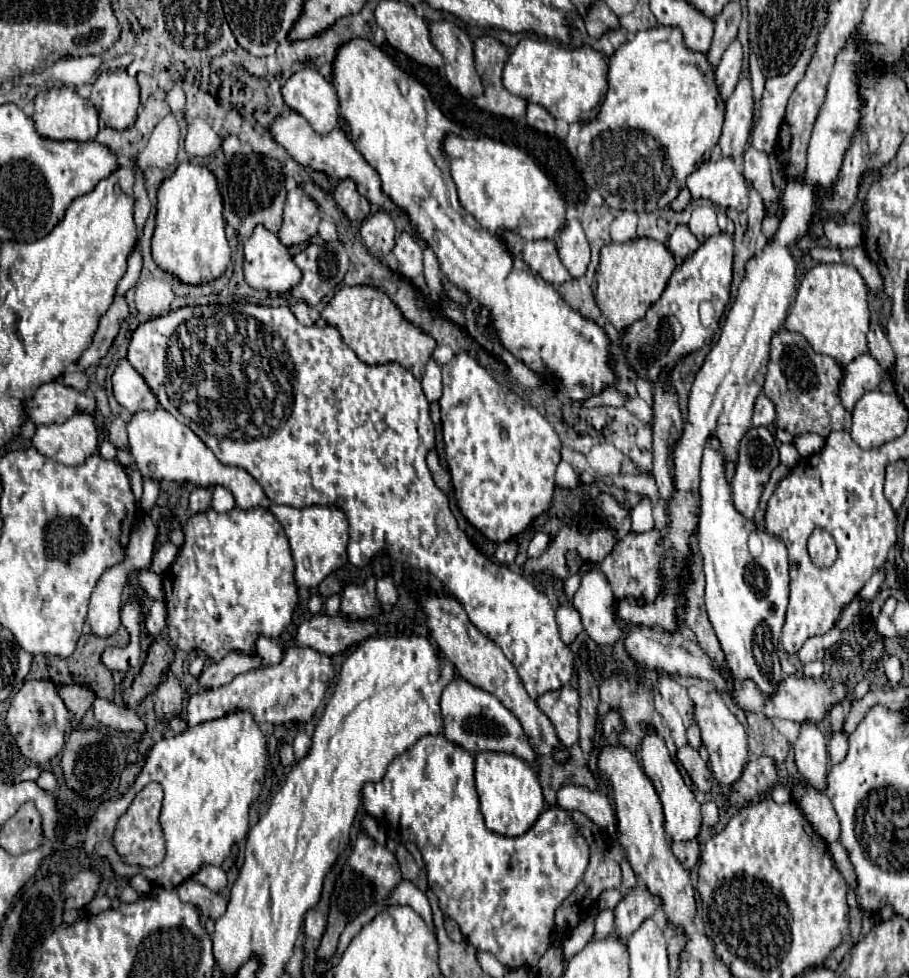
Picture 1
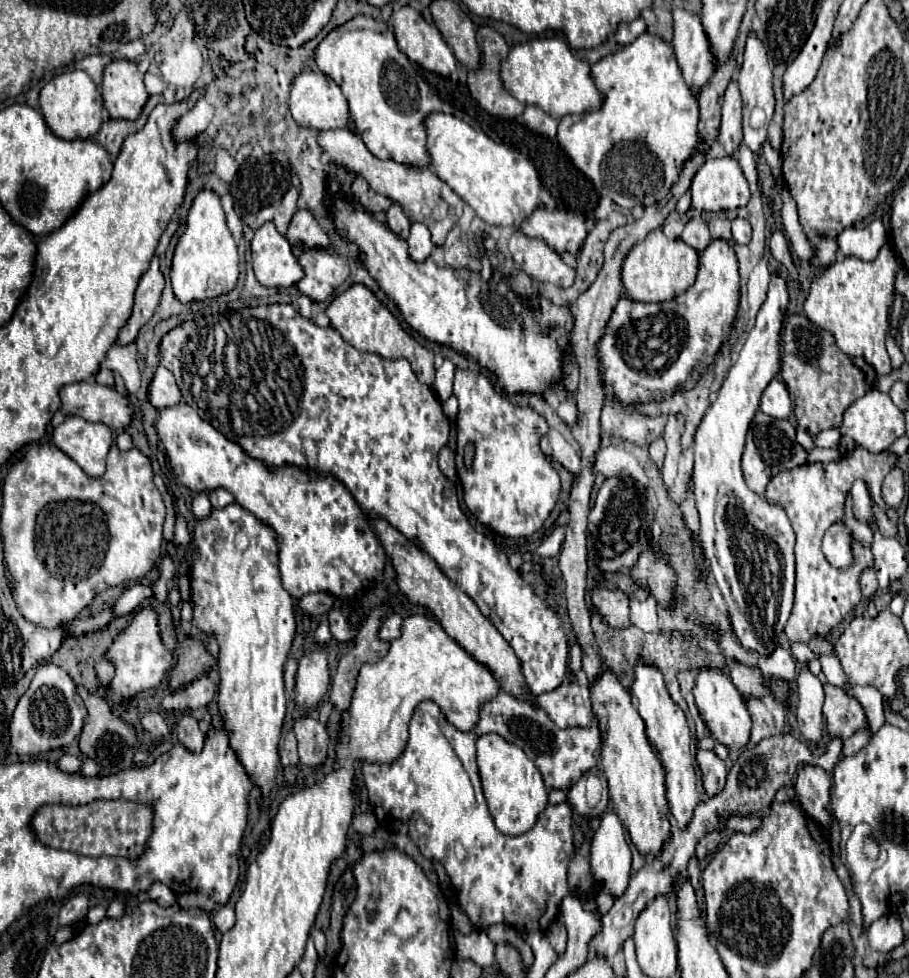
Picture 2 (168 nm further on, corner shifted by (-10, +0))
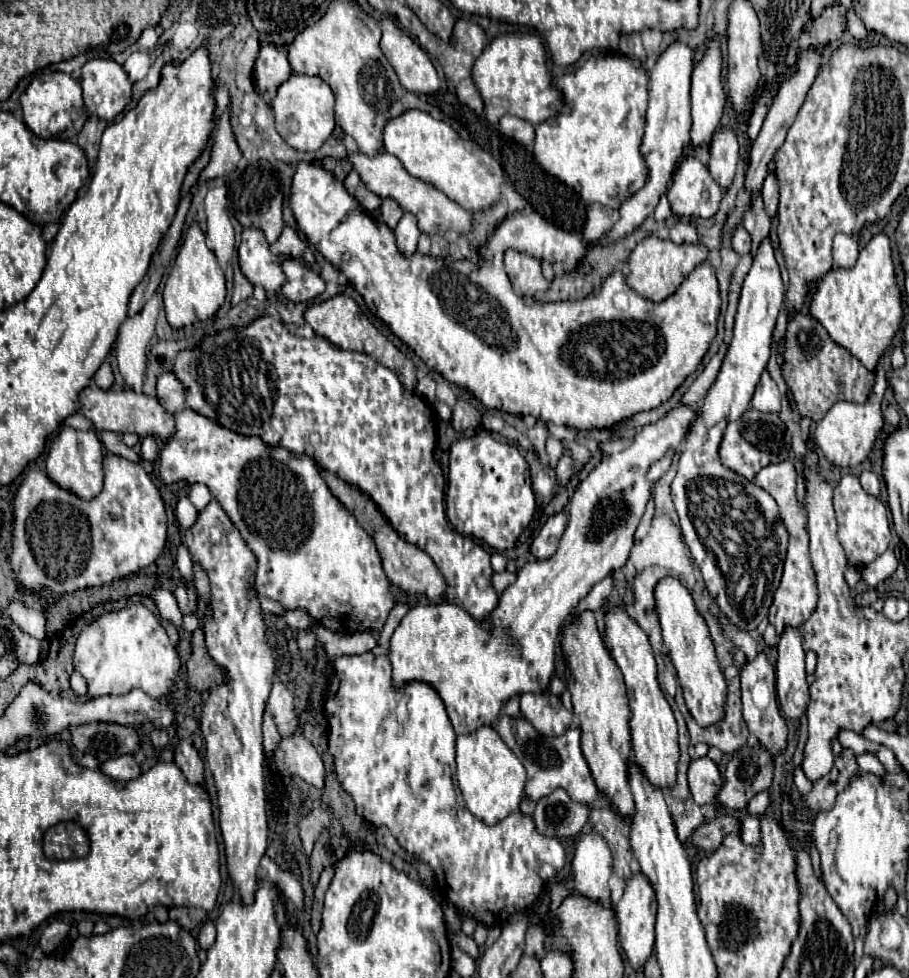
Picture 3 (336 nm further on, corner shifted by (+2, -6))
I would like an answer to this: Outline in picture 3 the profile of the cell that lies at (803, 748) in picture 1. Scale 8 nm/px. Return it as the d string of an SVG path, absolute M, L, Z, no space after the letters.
M787 629L781 635L777 651L777 699L781 711L785 719L801 719L809 705L809 685L799 629Z

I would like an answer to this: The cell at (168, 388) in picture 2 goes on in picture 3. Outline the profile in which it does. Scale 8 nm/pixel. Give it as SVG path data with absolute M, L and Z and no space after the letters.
M163 373L157 377L157 401L163 405L163 409L167 413L175 413L175 411L183 411L185 403L183 403L183 387L179 387L179 381L175 379L175 375L171 373Z

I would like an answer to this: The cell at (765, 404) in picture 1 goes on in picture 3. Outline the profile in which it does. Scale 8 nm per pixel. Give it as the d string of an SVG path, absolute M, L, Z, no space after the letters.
M767 371L763 373L763 377L753 393L751 407L761 413L779 413L781 411L781 393Z

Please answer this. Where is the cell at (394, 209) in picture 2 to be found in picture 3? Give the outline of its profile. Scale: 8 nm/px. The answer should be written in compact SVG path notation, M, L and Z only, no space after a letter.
M385 199L381 205L381 219L389 229L395 229L399 219L403 217L403 209L393 201L393 199Z

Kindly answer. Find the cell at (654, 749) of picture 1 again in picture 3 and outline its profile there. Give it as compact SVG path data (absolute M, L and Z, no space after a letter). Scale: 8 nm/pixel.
M603 609L605 613L605 643L615 659L617 667L621 669L627 685L629 705L631 705L631 745L633 745L633 759L637 761L639 769L647 777L647 781L661 789L669 791L677 783L677 763L679 763L679 743L677 743L677 721L673 711L663 697L659 683L657 683L657 665L651 653L651 645L647 635L641 627L629 619L625 611L619 609Z

